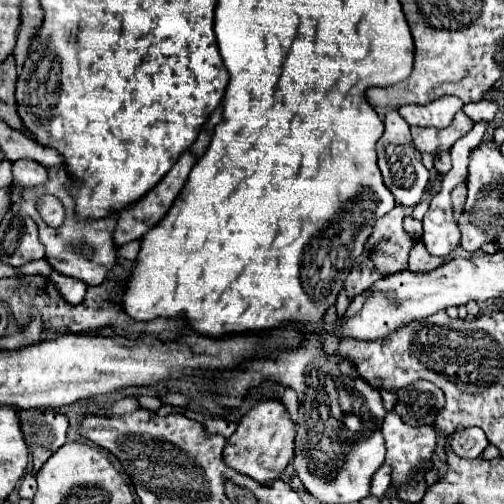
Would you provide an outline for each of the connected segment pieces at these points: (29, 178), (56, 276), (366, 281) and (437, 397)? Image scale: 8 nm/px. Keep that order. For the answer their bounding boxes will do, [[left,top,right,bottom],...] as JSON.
[[13,158,47,186],[49,272,87,306],[345,206,421,300],[393,380,443,426]]

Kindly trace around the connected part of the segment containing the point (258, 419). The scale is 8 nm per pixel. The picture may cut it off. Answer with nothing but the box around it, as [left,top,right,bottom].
[223,400,295,484]

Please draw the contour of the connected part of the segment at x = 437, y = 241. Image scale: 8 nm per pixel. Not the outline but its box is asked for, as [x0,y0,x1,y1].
[423,184,461,256]

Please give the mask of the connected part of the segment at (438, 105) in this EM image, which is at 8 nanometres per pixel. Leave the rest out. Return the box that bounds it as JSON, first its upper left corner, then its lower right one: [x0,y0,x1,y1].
[397,96,463,128]

